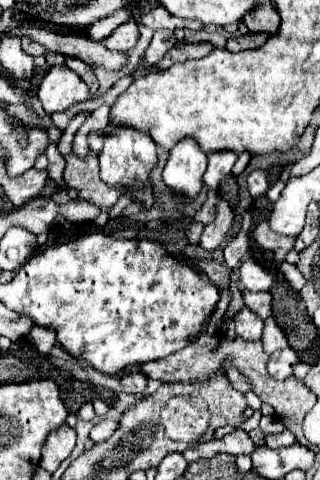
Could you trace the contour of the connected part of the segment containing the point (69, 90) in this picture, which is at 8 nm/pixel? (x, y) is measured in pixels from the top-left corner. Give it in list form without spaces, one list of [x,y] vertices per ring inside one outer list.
[[[66,65],[52,67],[38,87],[38,99],[48,115],[62,113],[74,103],[82,103],[90,99],[90,89],[86,83],[72,73]]]

